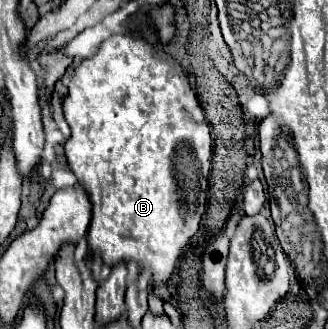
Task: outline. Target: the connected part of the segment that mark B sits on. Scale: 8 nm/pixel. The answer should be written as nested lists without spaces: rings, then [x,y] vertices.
[[[110,35],[106,41],[102,41],[98,53],[92,59],[82,61],[74,69],[74,77],[72,77],[72,83],[68,85],[68,95],[64,97],[62,109],[64,109],[64,117],[72,131],[70,139],[64,145],[64,155],[66,155],[70,171],[76,175],[76,185],[88,193],[90,203],[92,203],[92,219],[90,219],[90,227],[88,227],[88,235],[86,235],[90,255],[100,257],[106,267],[116,267],[120,263],[128,265],[134,261],[138,265],[140,273],[150,271],[150,281],[154,285],[166,285],[170,281],[170,277],[178,271],[178,261],[182,259],[184,251],[188,249],[190,239],[196,235],[200,219],[204,215],[206,193],[208,193],[208,171],[210,171],[210,157],[212,157],[210,127],[204,119],[204,111],[196,99],[196,93],[190,87],[186,73],[170,55],[166,55],[162,49],[154,47],[152,43],[148,43],[140,37],[134,39],[130,35]]]

